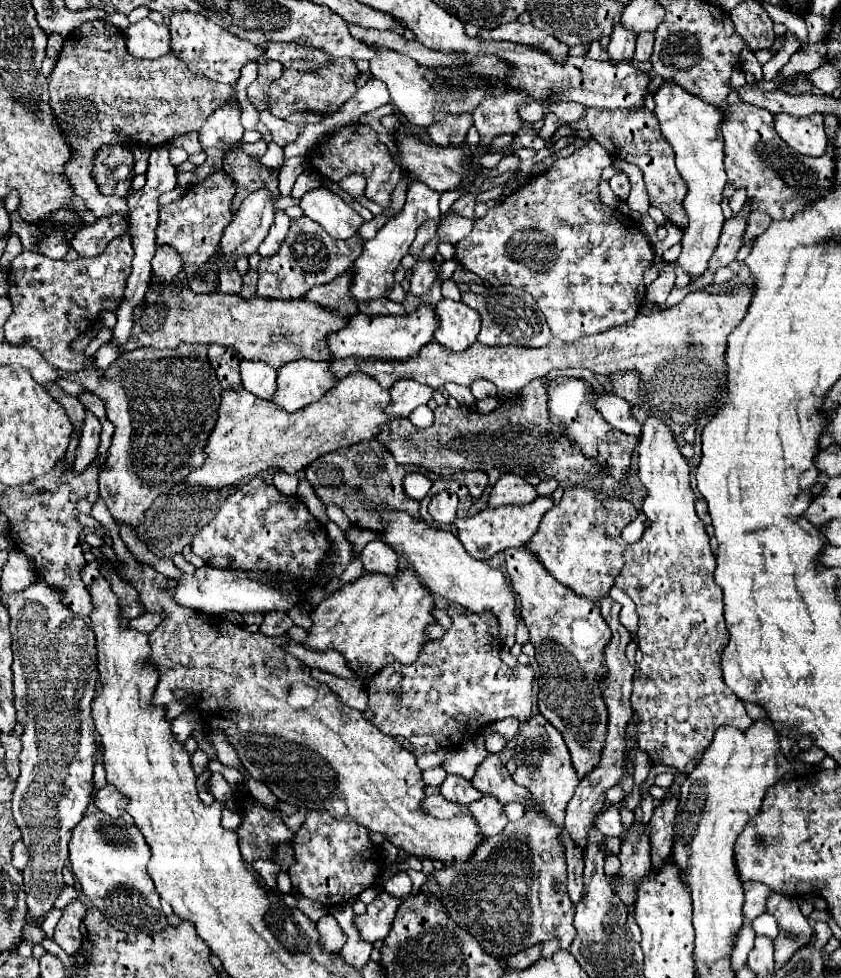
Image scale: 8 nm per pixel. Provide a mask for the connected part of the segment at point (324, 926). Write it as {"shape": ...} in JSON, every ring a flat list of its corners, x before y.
{"shape":[[322,917,316,927,320,931,320,943,324,943,328,951,340,951,340,947,344,947,344,931,340,929,334,917]]}

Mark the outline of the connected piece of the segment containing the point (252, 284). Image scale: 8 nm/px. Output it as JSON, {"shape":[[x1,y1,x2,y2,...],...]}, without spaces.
{"shape":[[248,269,248,273,244,275,244,285,242,285,242,289,240,289,240,295,242,297,252,297,252,295,256,295,256,279,258,279,258,273,256,273,256,269]]}

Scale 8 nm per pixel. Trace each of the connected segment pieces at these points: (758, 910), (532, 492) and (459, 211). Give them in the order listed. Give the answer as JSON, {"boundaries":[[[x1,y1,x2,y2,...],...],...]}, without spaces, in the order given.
{"boundaries":[[[748,881,748,883,744,883,744,893,746,893,744,917,746,919,760,917,766,911,766,899,768,899,768,895,772,895,772,889,768,889,764,883]],[[502,475,490,493,490,507,500,505,526,505,532,503,538,497,536,489,530,487,522,477,518,475]],[[468,193,468,195,464,195,464,197,460,197,452,207,450,207,450,211,454,211,456,215,464,215,464,217,474,217,474,199,476,199,476,195,474,193]]]}

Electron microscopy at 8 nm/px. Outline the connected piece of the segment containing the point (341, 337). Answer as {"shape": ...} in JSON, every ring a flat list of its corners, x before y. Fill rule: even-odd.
{"shape":[[422,303,414,313,406,315,376,315,368,317,364,313,358,313,350,319,350,323,328,337,328,349,332,351,334,359,342,357,376,357,376,359,412,359,416,357,424,345,428,345,434,339,436,327,438,327,438,315,436,305]]}

